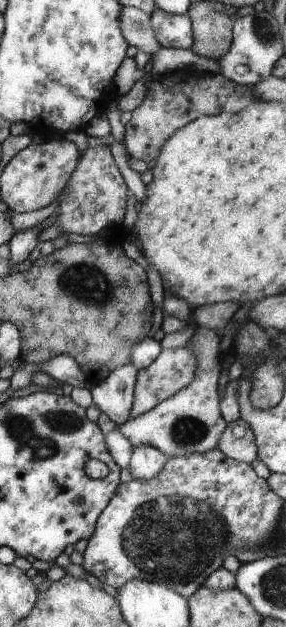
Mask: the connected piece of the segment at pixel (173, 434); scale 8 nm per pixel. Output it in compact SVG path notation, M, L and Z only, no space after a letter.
M195 326L195 334L187 341L189 349L196 357L197 375L195 379L181 388L179 392L161 401L152 409L129 419L118 427L118 431L130 440L133 447L148 444L169 456L186 456L194 452L209 452L218 448L220 437L227 423L219 411L219 373L221 373L221 353L219 344L222 332L218 329L207 329Z

